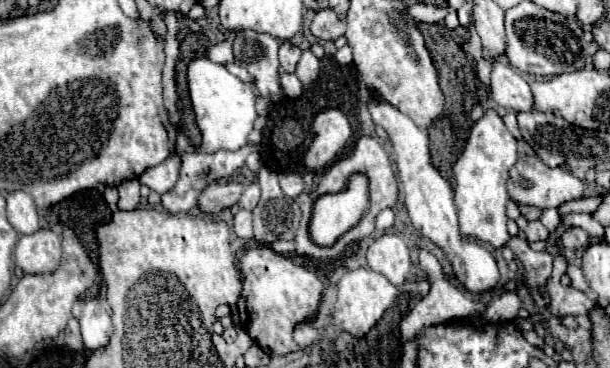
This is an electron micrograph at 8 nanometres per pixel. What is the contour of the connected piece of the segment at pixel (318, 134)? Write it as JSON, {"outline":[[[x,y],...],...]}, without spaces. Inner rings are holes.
{"outline":[[[335,108],[315,116],[313,132],[315,138],[311,142],[309,152],[305,154],[305,164],[314,172],[328,167],[354,134],[347,116]]]}

